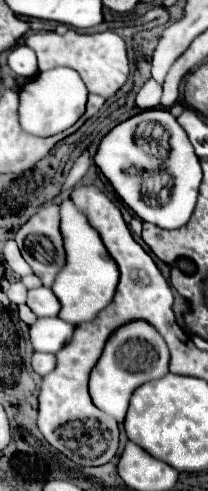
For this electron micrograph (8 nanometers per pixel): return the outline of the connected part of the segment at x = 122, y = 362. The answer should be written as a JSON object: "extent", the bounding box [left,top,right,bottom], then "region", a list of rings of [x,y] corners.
{"extent":[89,322,169,422],"region":[[[133,322],[129,326],[119,328],[107,340],[103,356],[99,358],[97,366],[91,372],[91,380],[89,380],[91,400],[99,410],[107,412],[117,422],[123,422],[131,394],[141,384],[163,378],[167,370],[169,370],[169,350],[161,340],[159,332],[155,332],[155,328],[147,322]]]}

